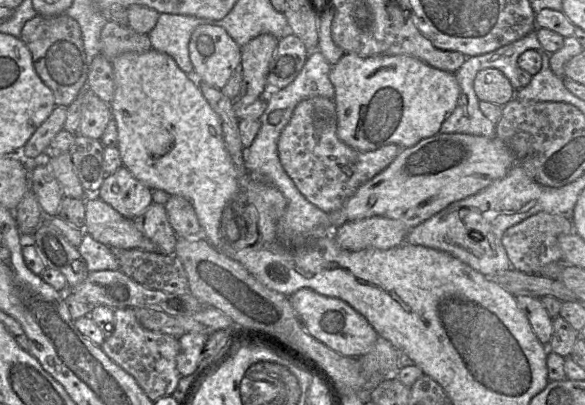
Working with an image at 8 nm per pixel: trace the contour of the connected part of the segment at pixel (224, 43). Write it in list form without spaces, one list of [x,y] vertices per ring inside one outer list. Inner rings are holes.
[[[202,24],[194,30],[189,55],[198,79],[219,90],[241,64],[241,47],[215,25]]]

